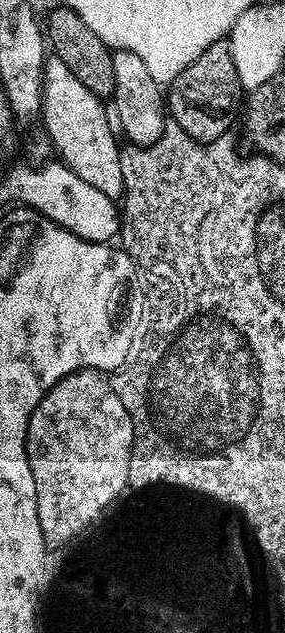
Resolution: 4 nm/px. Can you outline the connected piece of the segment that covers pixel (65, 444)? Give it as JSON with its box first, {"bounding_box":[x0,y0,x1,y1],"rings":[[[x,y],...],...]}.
{"bounding_box":[27,367,134,551],"rings":[[[84,367],[70,377],[62,377],[52,389],[44,395],[41,403],[31,413],[29,427],[27,428],[27,458],[29,459],[29,471],[33,471],[33,483],[37,487],[37,523],[41,523],[41,535],[43,541],[47,544],[48,550],[55,551],[62,545],[67,545],[79,532],[87,525],[91,525],[107,508],[114,506],[119,497],[125,493],[128,488],[127,476],[129,475],[130,457],[133,452],[134,429],[130,422],[128,411],[121,400],[113,391],[113,384],[106,376],[95,367]]]}

